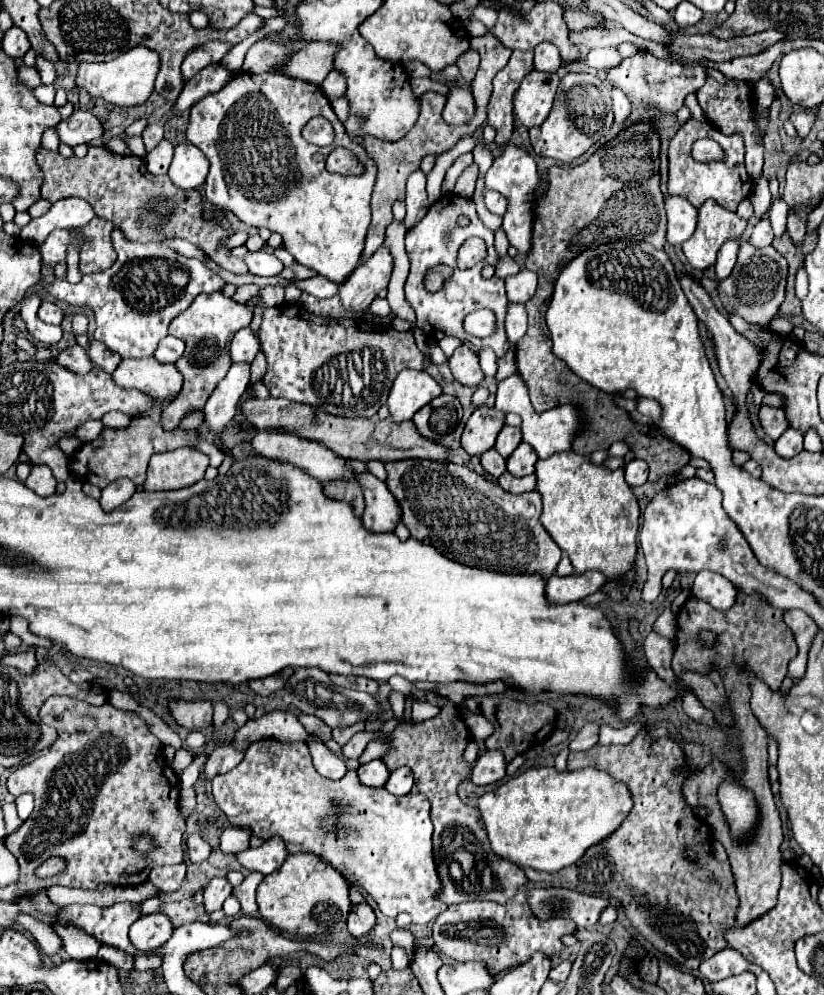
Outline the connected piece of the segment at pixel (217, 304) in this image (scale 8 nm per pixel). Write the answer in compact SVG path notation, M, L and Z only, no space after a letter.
M216 291L216 293L198 295L198 299L194 299L194 303L188 307L188 311L178 315L170 323L170 335L180 337L186 343L186 351L184 351L182 359L176 363L178 371L184 375L184 385L182 385L180 395L174 399L174 403L164 407L164 411L162 411L160 423L164 429L176 429L178 421L188 411L204 407L206 399L210 397L210 391L214 391L216 383L230 369L230 357L226 351L226 345L230 343L230 339L234 337L236 331L250 325L252 317L254 317L254 313L248 305L236 303L234 299L224 297L220 291Z

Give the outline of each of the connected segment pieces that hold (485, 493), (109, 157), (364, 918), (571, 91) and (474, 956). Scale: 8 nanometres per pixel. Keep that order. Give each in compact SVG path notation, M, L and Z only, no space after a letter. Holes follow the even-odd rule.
M404 459L394 463L384 463L384 467L388 473L386 485L398 499L404 511L402 523L410 529L414 539L434 545L444 557L456 563L464 563L468 567L478 567L504 575L538 573L544 579L548 579L554 573L562 551L540 523L542 499L538 491L528 491L520 495L506 493L498 483L492 483L490 479L478 475L468 467L430 461L430 459Z
M90 145L86 157L62 157L60 153L50 153L46 149L38 151L38 165L44 173L42 183L42 197L48 201L58 201L64 197L80 197L86 199L98 217L110 219L120 231L134 241L148 243L160 239L180 237L190 241L192 245L206 251L220 267L236 273L246 275L246 265L242 259L230 255L226 247L220 247L222 239L228 237L228 231L218 225L214 219L202 217L202 199L196 189L184 191L170 183L168 175L152 175L146 169L144 159L128 155L116 155L106 151L104 147Z
M310 853L288 855L286 863L278 871L266 875L264 881L258 885L256 901L262 919L288 935L322 939L330 935L330 931L344 931L348 921L350 935L362 939L376 925L376 915L372 907L368 903L352 907L348 881L334 867L322 863L322 859Z
M568 73L560 81L558 95L554 99L554 107L548 119L540 127L530 129L530 143L534 147L534 153L542 157L552 157L562 163L574 163L592 145L602 141L614 123L610 91L612 89L604 81L590 73Z
M528 887L518 889L514 899L506 905L490 903L490 901L472 901L450 905L442 915L436 917L432 927L432 939L438 951L448 955L452 961L484 961L490 975L502 975L512 967L526 963L534 953L544 953L548 959L560 955L566 947L562 943L564 935L572 935L576 925L566 917L538 919L532 915L528 905ZM462 923L470 923L470 927L462 927Z

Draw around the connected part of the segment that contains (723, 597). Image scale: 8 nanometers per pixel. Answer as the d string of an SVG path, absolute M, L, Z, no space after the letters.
M700 571L692 585L694 597L710 603L718 609L730 609L738 595L738 589L722 575L712 571Z

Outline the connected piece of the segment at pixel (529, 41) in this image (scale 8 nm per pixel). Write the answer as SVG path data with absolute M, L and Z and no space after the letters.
M538 1L534 5L534 9L530 13L524 13L524 21L518 21L514 15L510 15L508 11L500 11L498 13L498 21L492 29L492 33L502 41L502 45L506 45L508 49L518 49L518 51L532 51L538 43L542 41L550 41L560 49L562 59L572 61L580 55L580 51L568 41L568 27L562 19L562 7L558 3L552 1Z

